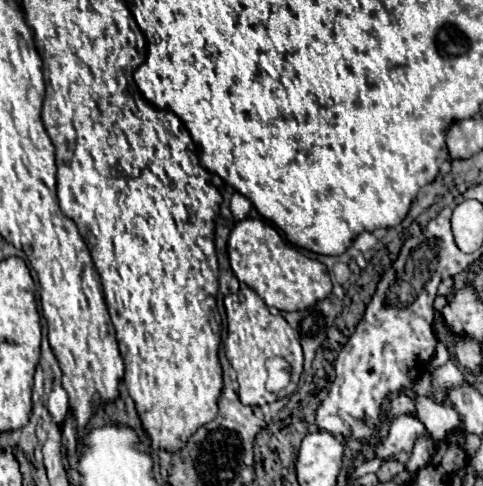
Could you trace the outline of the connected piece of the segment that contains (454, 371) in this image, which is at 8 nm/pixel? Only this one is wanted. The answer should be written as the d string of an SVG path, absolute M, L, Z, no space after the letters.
M444 364L444 366L440 366L434 372L434 380L432 380L434 400L438 400L442 404L448 404L444 390L452 388L452 386L460 386L460 384L466 384L466 380L464 380L464 376L462 376L462 372L458 370L456 364Z

